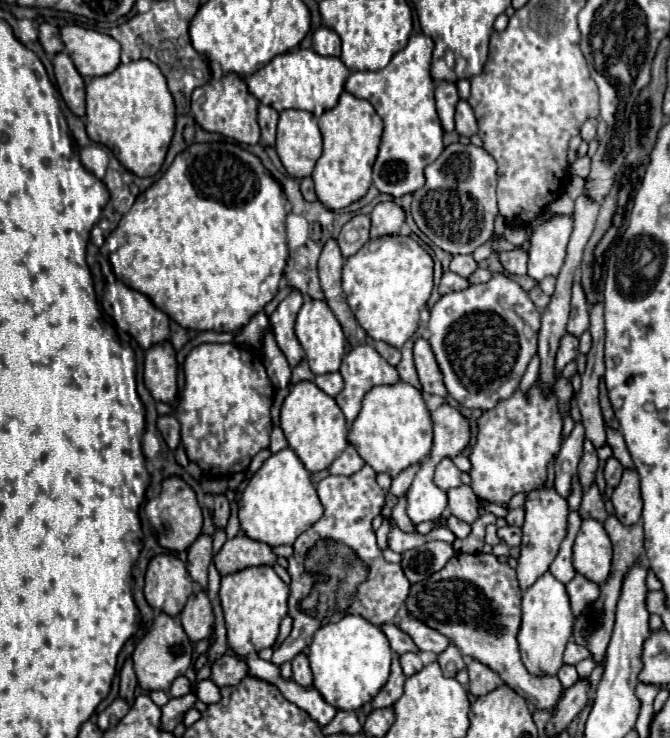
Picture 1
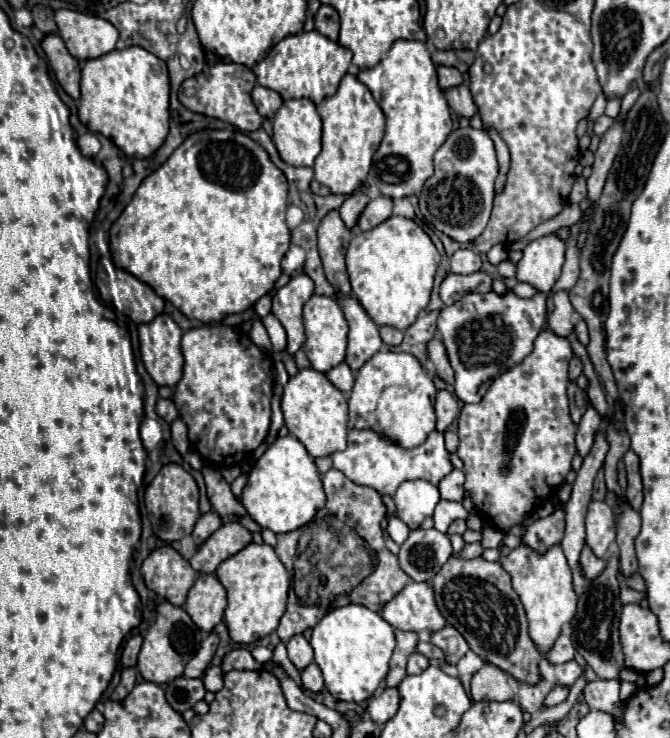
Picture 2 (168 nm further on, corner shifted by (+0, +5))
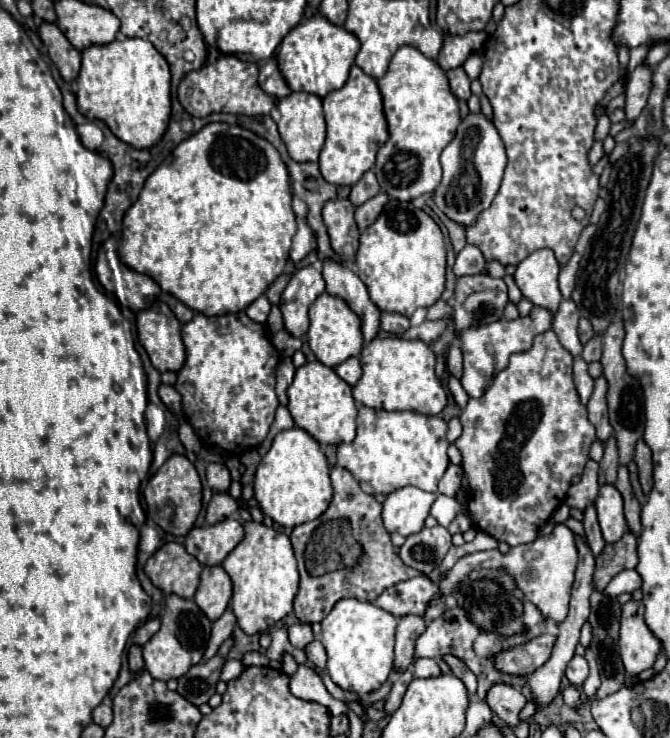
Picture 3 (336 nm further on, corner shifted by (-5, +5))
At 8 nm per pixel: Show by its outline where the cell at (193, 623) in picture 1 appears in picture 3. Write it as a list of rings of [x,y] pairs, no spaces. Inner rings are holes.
[[[203,567],[199,589],[193,597],[197,607],[209,617],[209,621],[217,621],[227,609],[227,601],[231,601],[231,579],[227,577],[223,567]]]

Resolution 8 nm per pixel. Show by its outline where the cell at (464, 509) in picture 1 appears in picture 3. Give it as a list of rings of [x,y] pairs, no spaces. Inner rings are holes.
[[[449,465],[439,481],[439,493],[455,497],[461,487],[461,481],[463,481],[463,469],[459,465]]]

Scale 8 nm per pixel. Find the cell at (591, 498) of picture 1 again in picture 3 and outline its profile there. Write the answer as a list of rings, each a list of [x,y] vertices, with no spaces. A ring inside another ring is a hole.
[[[611,437],[605,445],[605,455],[599,463],[599,485],[613,485],[615,479],[617,479],[617,445],[615,445],[615,439]]]

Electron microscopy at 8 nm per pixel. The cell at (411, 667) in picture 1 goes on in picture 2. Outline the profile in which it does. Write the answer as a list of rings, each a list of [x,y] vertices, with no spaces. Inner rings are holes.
[[[412,653],[410,659],[408,659],[408,675],[418,675],[418,673],[422,673],[428,665],[430,665],[430,663],[428,663],[428,659],[426,659],[424,655]]]

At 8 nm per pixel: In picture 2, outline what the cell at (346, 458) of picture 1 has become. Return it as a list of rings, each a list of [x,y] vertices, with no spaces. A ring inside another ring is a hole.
[[[350,429],[348,431],[348,449],[338,451],[332,455],[334,469],[342,471],[348,479],[352,479],[358,485],[366,485],[376,489],[378,493],[394,495],[398,485],[404,481],[424,479],[432,485],[438,485],[438,481],[452,471],[452,463],[448,461],[448,451],[444,447],[444,437],[438,431],[432,431],[428,439],[412,449],[400,447],[396,441],[388,439],[382,433],[376,433],[372,429]]]

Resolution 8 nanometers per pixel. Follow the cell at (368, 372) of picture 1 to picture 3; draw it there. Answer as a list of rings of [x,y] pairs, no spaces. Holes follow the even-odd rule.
[[[335,261],[323,263],[323,279],[327,283],[327,293],[345,299],[349,309],[361,319],[365,343],[375,339],[381,327],[381,311],[371,303],[365,283],[351,269]]]

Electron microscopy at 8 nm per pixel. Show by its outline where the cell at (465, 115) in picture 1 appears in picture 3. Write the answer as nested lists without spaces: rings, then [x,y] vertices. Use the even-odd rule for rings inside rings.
[[[457,67],[457,69],[449,71],[447,77],[449,77],[449,85],[451,85],[453,95],[455,95],[457,99],[461,99],[461,101],[469,101],[471,89],[469,89],[469,79],[467,79],[463,67]]]

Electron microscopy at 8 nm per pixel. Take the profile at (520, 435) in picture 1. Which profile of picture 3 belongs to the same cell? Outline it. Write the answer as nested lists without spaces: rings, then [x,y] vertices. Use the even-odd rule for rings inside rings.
[[[545,331],[541,335],[535,337],[533,341],[533,347],[525,353],[515,353],[511,359],[509,359],[509,365],[495,375],[491,387],[485,391],[483,397],[479,399],[469,399],[469,403],[465,405],[461,417],[459,417],[461,425],[463,425],[463,433],[461,437],[455,441],[457,449],[461,451],[463,455],[463,471],[465,471],[465,477],[467,477],[467,483],[469,483],[469,499],[467,499],[467,511],[469,511],[469,517],[471,521],[475,523],[475,527],[491,537],[495,537],[497,541],[505,541],[509,543],[511,547],[515,545],[521,545],[521,543],[531,543],[535,541],[541,525],[547,523],[547,519],[553,515],[553,511],[563,505],[565,497],[567,497],[567,489],[571,485],[571,479],[573,475],[581,475],[583,473],[583,467],[585,463],[589,461],[589,447],[591,443],[595,441],[595,427],[589,423],[587,419],[587,411],[585,411],[585,405],[579,403],[579,397],[577,397],[577,391],[575,391],[575,385],[573,385],[573,355],[559,343],[557,335],[553,331]]]

